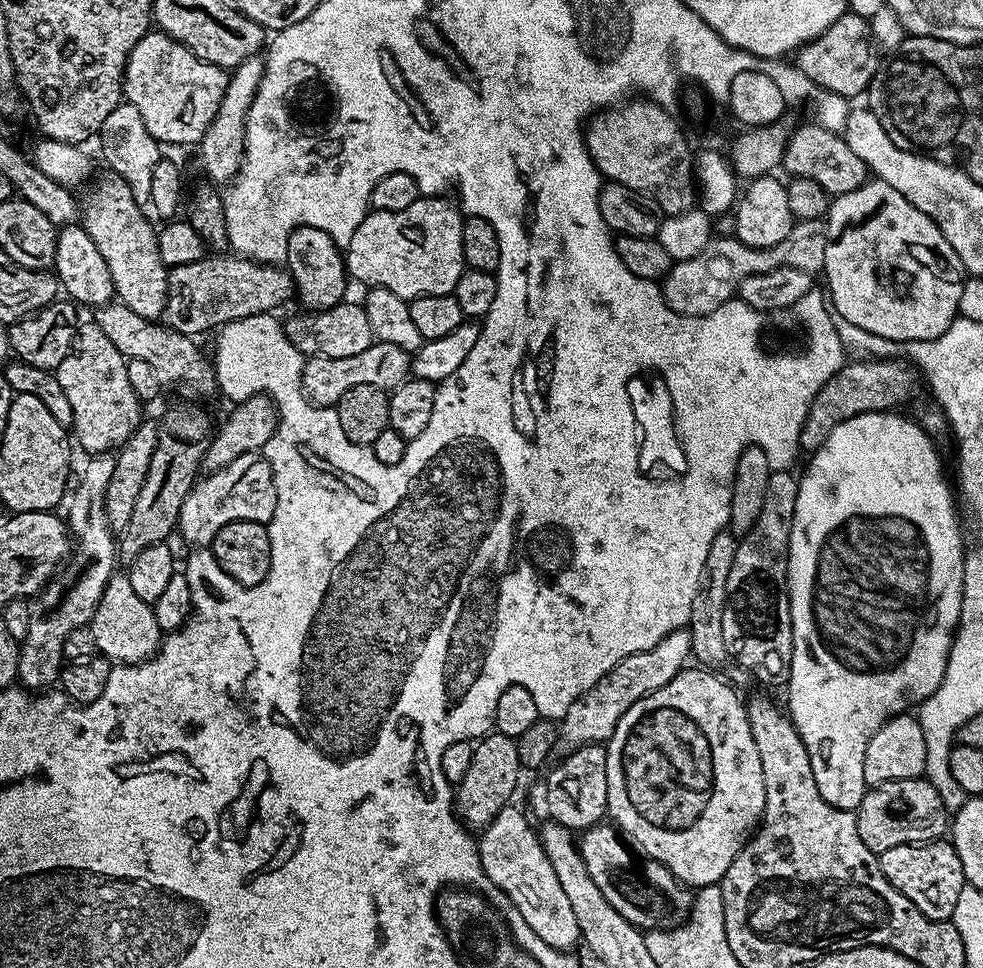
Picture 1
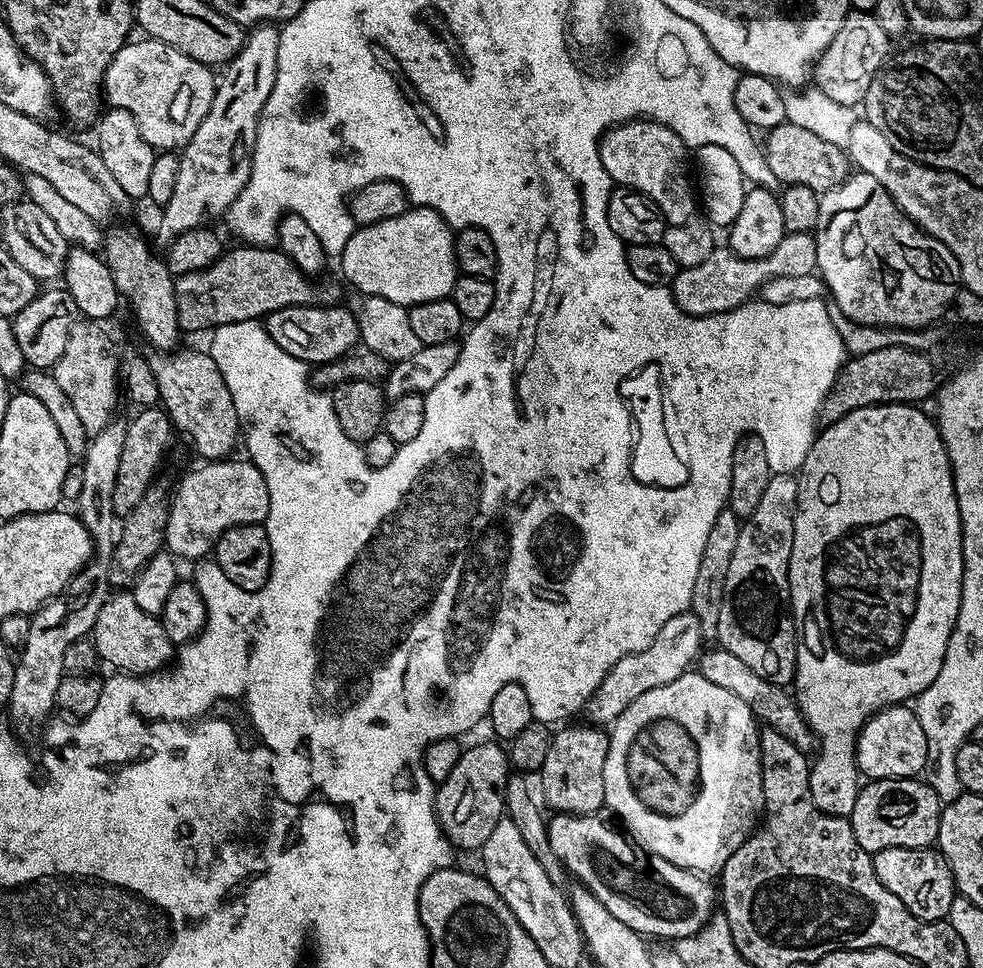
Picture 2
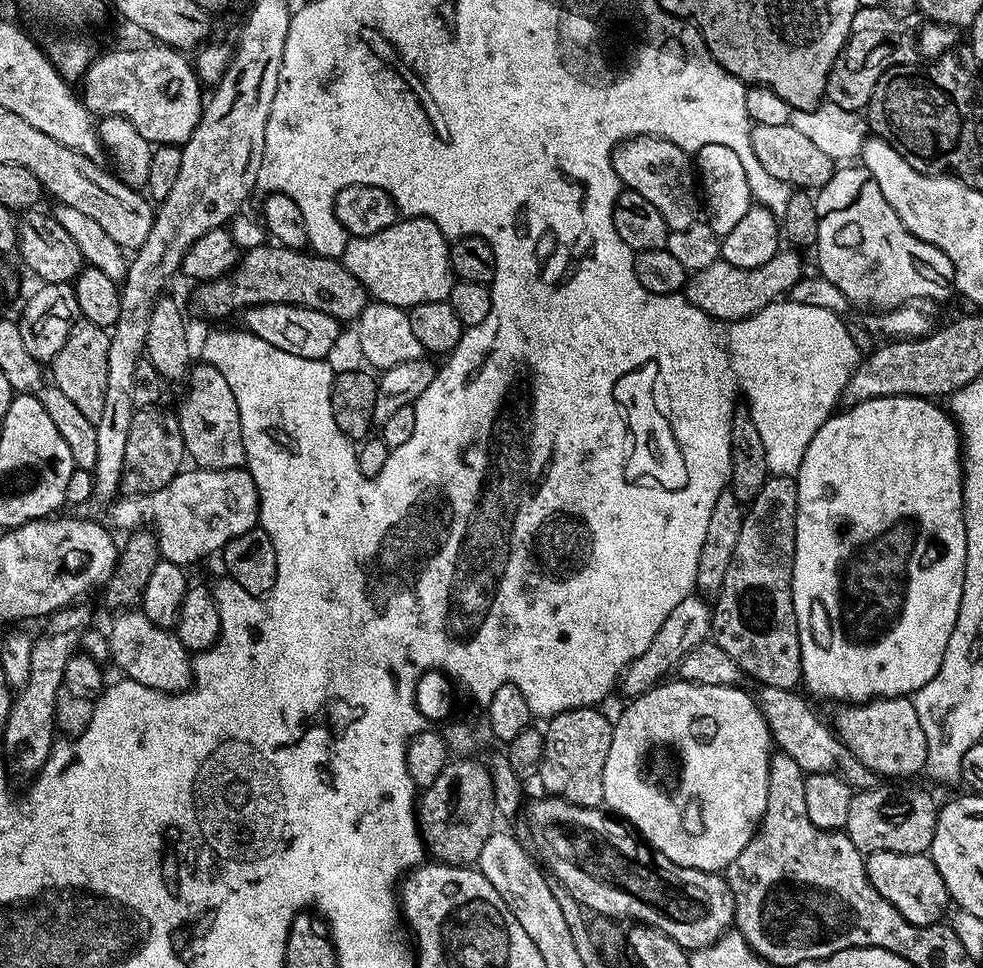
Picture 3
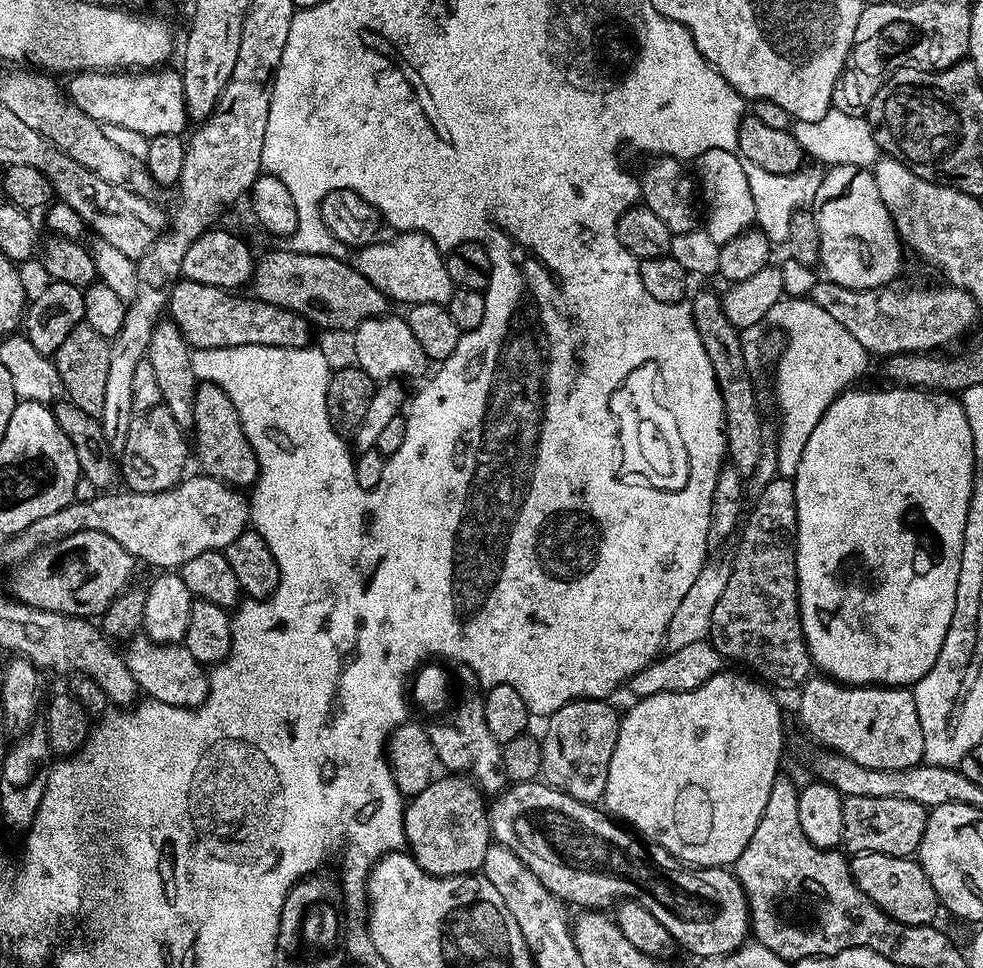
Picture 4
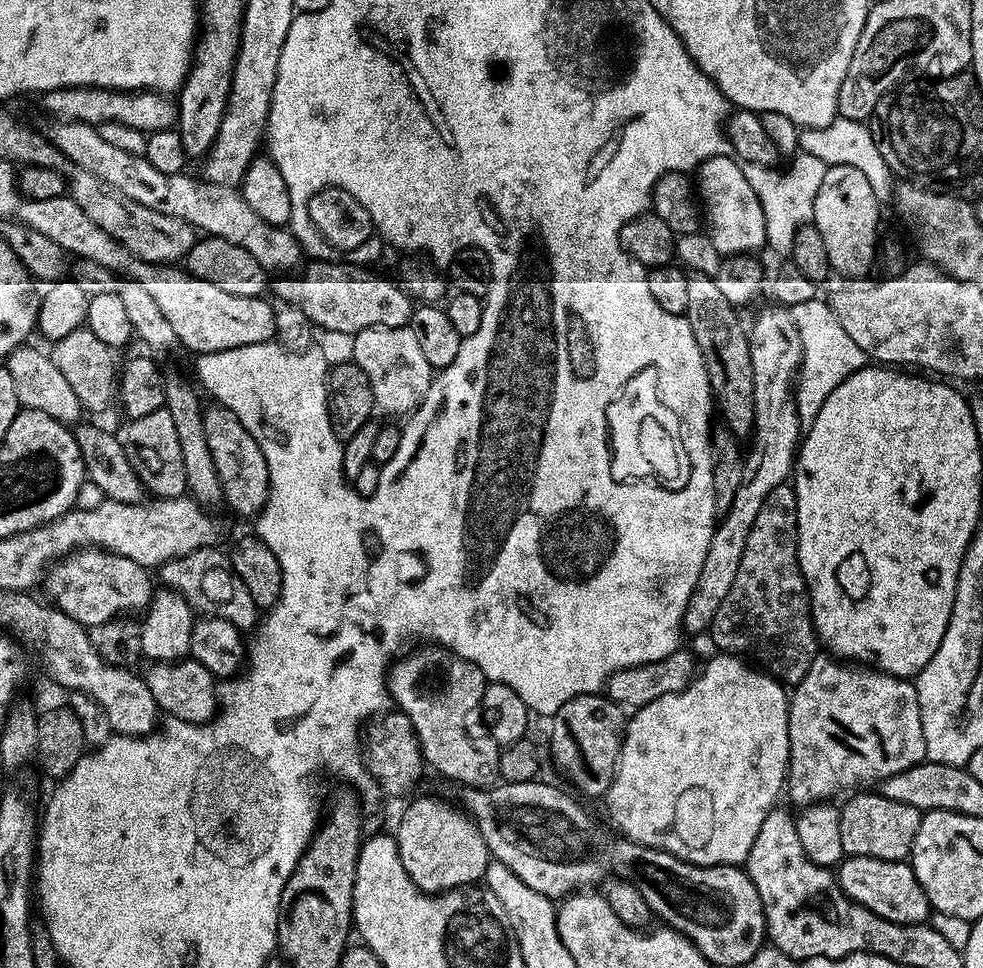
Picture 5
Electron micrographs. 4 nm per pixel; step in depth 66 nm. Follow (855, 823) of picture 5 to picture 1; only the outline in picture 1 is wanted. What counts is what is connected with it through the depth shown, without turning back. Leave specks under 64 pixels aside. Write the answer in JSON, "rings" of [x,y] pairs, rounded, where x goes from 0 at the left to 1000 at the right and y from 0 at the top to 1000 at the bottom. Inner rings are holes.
{"rings":[[[939,804],[910,806],[889,810],[880,818],[870,837],[873,866],[892,882],[919,872],[943,872],[955,868],[965,858],[966,836],[960,832],[954,816]]]}

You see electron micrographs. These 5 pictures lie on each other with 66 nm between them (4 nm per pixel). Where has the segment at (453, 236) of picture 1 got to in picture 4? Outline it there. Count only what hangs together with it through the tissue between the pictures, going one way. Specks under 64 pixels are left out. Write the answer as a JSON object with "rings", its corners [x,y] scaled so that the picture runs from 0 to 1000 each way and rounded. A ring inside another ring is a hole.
{"rings":[[[408,240],[401,244],[399,250],[379,250],[361,259],[358,274],[373,290],[389,300],[398,311],[411,312],[413,316],[420,314],[450,314],[455,315],[463,294],[453,275],[453,263],[448,260],[447,251],[436,246],[431,240]]]}

